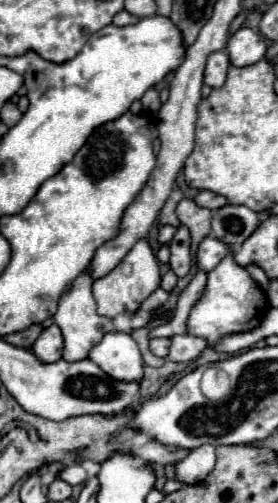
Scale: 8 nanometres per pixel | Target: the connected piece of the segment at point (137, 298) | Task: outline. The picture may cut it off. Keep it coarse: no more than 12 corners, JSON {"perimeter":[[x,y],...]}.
{"perimeter":[[148,240],[96,278],[102,316],[134,312],[160,286]]}

